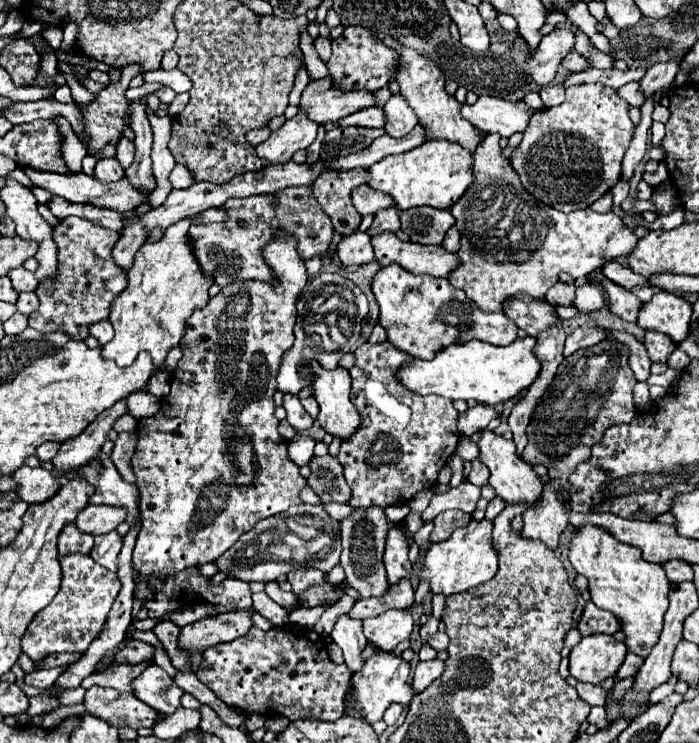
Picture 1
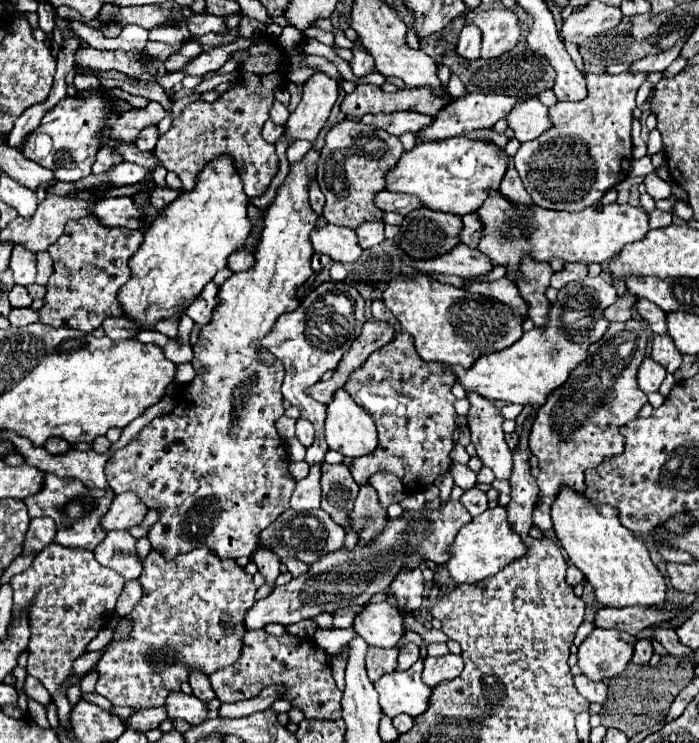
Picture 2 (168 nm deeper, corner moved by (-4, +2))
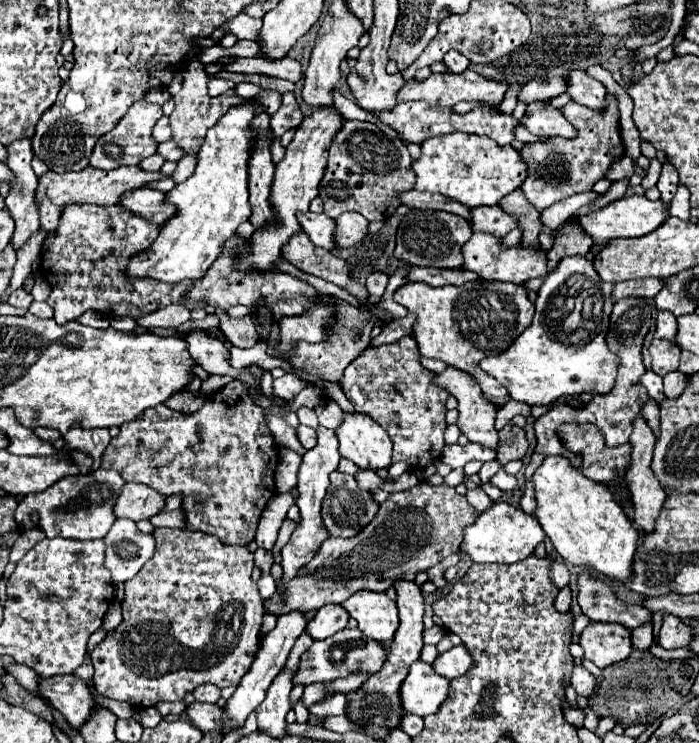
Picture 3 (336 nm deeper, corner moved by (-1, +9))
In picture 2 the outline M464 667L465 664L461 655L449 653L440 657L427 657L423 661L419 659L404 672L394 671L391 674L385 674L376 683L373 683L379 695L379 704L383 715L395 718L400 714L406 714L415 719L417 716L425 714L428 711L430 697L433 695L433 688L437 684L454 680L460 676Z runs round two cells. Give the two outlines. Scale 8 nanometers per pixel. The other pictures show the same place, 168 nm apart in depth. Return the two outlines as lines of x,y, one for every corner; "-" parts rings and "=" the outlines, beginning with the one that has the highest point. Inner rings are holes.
446,654
440,657
427,657
422,671
422,680
424,684
431,686
432,689
437,684
445,681
454,680
462,674
465,664
461,655
=
419,659
408,670
385,674
373,683
383,715
395,718
406,714
415,719
428,711
433,689
422,680
424,664

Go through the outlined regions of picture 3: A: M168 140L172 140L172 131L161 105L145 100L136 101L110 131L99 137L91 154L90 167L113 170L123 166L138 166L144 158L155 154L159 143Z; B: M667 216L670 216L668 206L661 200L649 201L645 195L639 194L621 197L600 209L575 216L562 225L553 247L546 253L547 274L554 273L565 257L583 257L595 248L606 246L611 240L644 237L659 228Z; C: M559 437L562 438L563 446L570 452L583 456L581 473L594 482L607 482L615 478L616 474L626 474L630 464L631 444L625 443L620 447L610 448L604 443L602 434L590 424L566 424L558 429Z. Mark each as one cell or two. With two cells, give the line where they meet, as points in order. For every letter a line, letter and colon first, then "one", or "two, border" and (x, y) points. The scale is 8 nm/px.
A: two, border (164, 116), (151, 129), (151, 136), (157, 144)
B: two, border (573, 219), (591, 239), (595, 247)
C: one

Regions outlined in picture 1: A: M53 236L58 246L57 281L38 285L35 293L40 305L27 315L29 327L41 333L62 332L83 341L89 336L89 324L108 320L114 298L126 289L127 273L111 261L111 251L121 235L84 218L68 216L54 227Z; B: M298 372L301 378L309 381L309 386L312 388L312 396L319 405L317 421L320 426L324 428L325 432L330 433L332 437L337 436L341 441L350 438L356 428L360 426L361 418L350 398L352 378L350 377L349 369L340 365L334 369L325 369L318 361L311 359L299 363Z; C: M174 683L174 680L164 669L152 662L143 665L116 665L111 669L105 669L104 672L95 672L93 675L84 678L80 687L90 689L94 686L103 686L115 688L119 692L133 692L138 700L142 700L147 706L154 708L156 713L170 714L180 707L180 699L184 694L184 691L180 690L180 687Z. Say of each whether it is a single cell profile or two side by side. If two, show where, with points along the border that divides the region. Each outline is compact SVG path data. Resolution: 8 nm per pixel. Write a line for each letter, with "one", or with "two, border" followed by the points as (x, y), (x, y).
A: one
B: one
C: two, border (148, 663), (131, 680), (130, 687), (133, 691)

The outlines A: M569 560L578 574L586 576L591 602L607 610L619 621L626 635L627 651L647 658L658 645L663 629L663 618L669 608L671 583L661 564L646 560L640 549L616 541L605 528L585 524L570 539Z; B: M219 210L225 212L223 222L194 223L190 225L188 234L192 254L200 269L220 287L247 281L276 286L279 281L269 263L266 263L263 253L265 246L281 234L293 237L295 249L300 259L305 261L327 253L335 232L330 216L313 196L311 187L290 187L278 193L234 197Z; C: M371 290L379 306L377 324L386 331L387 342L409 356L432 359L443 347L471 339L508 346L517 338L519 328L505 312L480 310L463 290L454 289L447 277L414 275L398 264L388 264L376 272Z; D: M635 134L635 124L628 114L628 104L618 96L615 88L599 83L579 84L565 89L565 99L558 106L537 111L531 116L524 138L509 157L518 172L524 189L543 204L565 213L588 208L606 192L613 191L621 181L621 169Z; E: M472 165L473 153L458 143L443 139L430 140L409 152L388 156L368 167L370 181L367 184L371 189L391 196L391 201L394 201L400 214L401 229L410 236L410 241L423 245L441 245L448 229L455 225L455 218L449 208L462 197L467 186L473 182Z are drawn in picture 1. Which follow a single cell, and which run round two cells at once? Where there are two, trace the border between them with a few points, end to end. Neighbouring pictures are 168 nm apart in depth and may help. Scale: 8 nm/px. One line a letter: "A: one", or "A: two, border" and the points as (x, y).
A: one
B: one
C: one
D: one
E: two, border (448, 209), (431, 205), (419, 205), (399, 211)

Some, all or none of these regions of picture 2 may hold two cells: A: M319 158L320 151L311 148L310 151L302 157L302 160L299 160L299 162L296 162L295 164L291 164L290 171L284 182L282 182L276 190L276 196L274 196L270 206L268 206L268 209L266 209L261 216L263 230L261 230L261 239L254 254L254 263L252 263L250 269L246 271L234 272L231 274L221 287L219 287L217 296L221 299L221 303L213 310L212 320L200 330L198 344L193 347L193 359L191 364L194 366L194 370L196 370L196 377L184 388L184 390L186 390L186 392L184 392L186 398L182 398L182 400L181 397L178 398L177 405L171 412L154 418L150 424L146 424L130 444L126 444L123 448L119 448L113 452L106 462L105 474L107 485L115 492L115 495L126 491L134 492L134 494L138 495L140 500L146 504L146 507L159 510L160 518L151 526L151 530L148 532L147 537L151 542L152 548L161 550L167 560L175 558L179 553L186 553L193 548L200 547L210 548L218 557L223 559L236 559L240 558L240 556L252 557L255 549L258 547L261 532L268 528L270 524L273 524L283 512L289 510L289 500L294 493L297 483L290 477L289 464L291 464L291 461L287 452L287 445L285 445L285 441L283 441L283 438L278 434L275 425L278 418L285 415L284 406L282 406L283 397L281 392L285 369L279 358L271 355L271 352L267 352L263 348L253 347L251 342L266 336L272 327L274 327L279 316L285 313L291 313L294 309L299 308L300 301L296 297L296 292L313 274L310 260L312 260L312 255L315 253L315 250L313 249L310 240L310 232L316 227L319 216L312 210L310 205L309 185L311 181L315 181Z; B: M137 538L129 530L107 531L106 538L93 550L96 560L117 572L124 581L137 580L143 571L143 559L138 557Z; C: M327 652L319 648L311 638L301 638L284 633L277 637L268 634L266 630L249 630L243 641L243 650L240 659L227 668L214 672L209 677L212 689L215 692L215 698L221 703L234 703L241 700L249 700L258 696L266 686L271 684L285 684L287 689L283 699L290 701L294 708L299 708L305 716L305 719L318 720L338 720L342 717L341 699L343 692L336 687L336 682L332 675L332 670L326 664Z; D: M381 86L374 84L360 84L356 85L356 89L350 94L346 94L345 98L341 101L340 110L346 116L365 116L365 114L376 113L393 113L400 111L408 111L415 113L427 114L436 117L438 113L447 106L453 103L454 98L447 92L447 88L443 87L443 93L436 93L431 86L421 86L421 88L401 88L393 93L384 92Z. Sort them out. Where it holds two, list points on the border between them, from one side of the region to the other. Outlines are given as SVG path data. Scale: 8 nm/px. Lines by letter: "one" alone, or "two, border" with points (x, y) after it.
A: one
B: one
C: one
D: one

